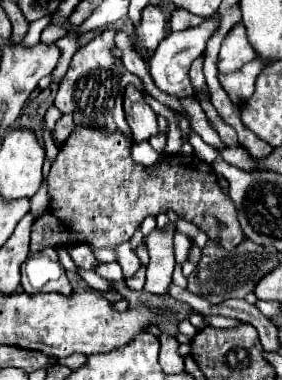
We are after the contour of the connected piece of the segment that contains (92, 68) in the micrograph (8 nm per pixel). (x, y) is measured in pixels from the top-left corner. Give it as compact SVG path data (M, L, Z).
M115 29L103 31L73 55L69 71L59 85L55 107L65 115L73 115L73 121L79 127L105 129L107 133L119 131L125 137L131 137L131 129L125 121L125 111L123 111L123 93L129 83L137 85L141 79L135 73L129 73L121 63L121 59L113 55L115 33L117 33Z

